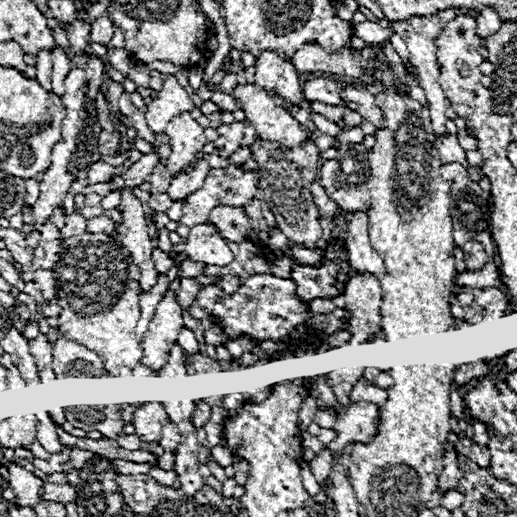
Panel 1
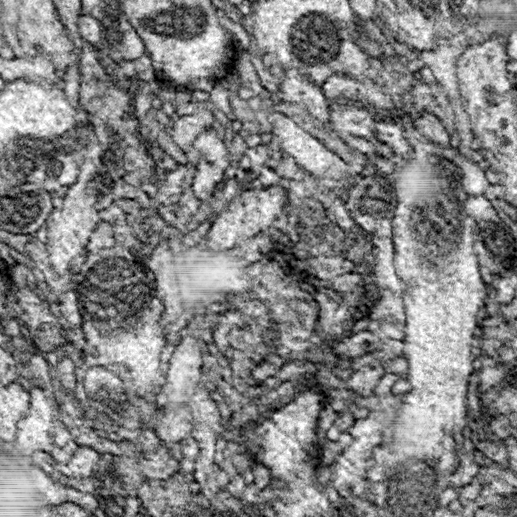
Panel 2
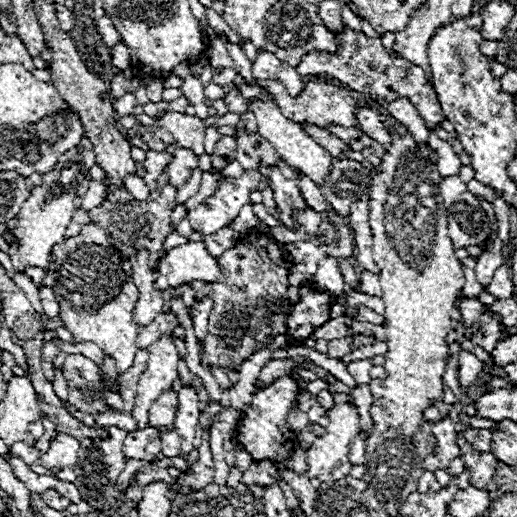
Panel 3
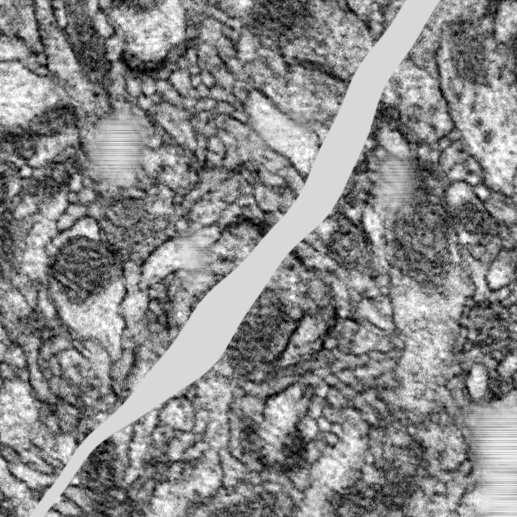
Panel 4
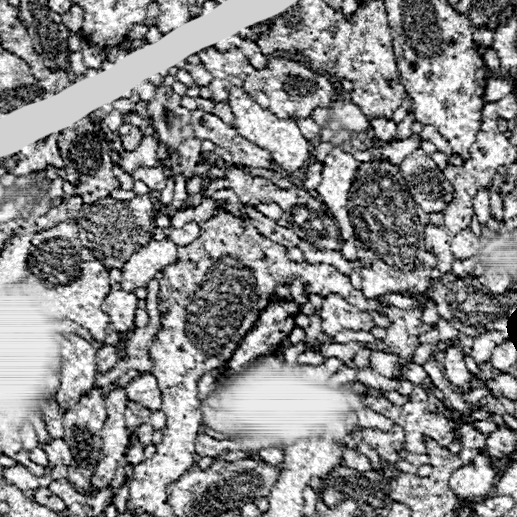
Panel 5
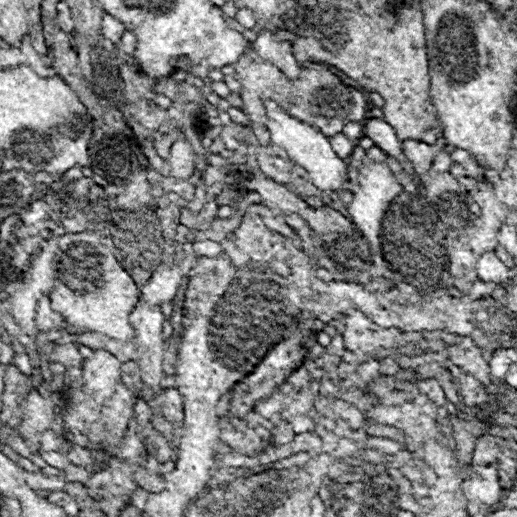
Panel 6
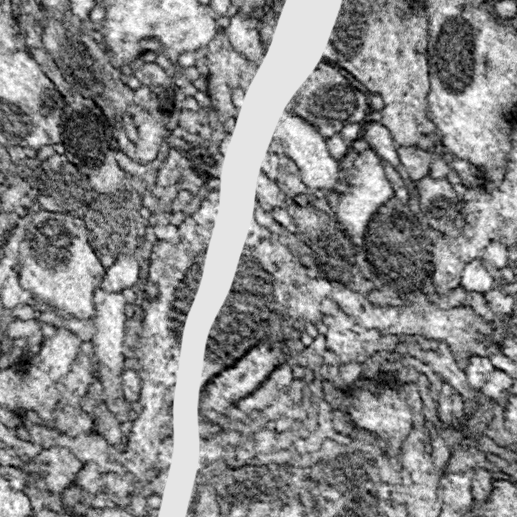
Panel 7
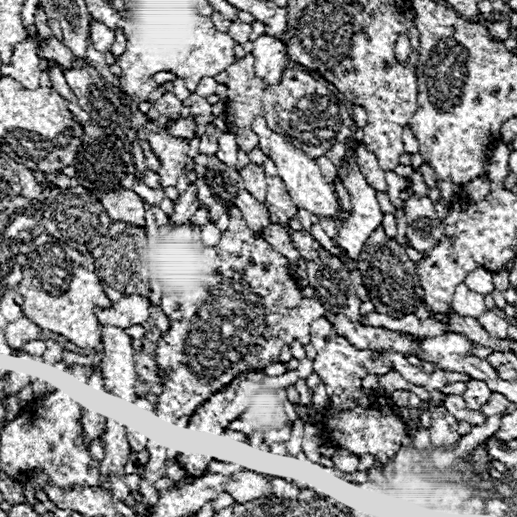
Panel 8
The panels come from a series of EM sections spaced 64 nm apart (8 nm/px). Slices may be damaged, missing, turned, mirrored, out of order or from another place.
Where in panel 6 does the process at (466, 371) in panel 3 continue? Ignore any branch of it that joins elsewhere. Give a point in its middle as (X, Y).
(473, 394)

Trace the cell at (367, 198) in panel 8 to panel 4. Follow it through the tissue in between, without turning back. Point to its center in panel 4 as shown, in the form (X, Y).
(375, 211)

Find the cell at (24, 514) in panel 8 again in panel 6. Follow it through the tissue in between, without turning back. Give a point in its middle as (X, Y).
(44, 483)

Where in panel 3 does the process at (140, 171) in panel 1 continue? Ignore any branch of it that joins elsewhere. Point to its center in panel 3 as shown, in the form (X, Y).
(157, 162)

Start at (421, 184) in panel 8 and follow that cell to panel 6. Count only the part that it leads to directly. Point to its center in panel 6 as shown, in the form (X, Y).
(443, 163)

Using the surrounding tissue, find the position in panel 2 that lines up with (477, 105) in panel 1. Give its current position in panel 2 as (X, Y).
(505, 136)

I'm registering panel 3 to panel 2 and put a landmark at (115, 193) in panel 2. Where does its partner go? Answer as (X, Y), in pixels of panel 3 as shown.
(91, 180)

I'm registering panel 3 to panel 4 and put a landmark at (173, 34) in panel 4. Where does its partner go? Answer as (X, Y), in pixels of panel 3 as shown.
(186, 44)

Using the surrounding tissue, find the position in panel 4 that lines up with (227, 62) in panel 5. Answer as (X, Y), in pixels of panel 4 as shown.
(247, 63)

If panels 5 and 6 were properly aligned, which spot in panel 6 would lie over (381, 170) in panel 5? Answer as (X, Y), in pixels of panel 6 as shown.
(412, 192)

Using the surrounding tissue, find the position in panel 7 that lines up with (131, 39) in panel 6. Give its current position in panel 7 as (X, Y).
(100, 17)

